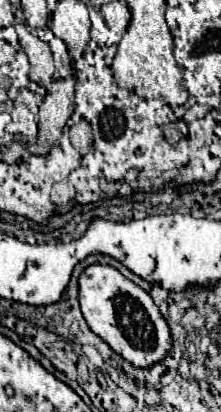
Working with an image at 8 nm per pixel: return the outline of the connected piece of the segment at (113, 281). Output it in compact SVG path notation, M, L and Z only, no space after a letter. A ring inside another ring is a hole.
M92 264L78 278L78 302L90 330L100 336L116 354L138 368L162 362L170 348L170 330L150 294L122 276L116 268Z

